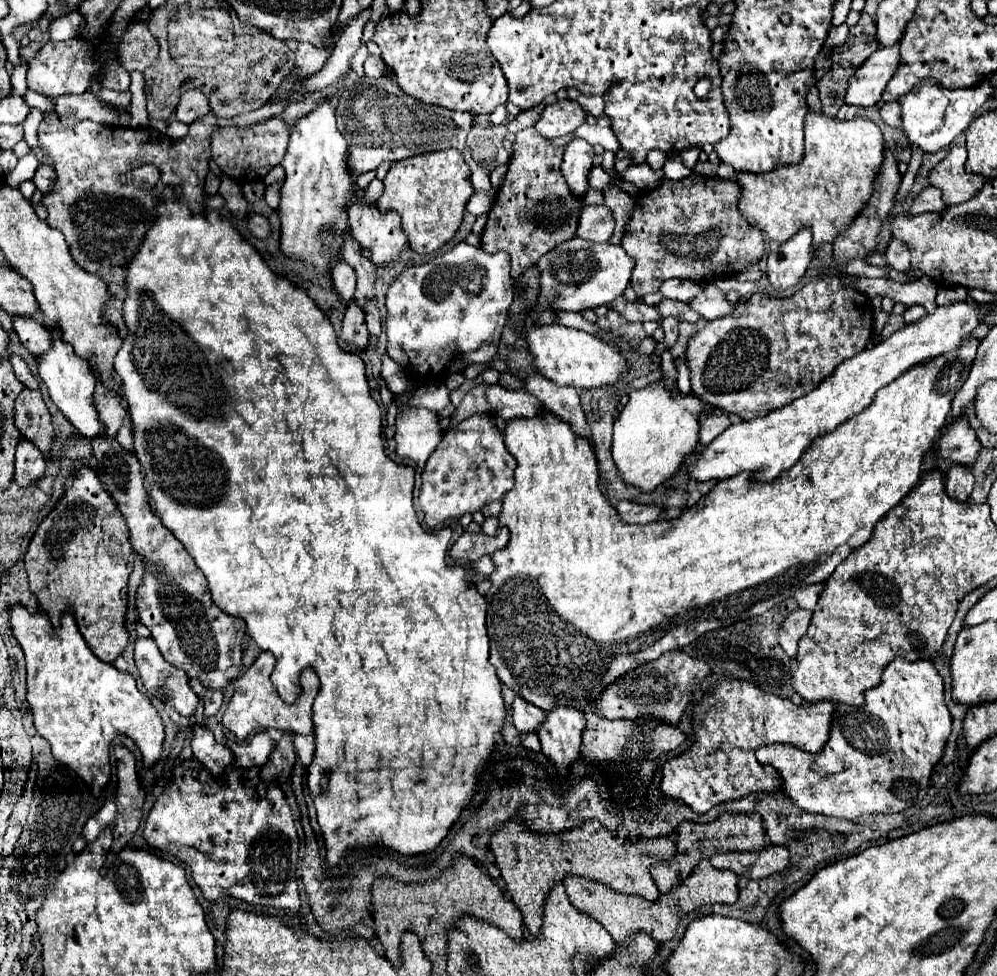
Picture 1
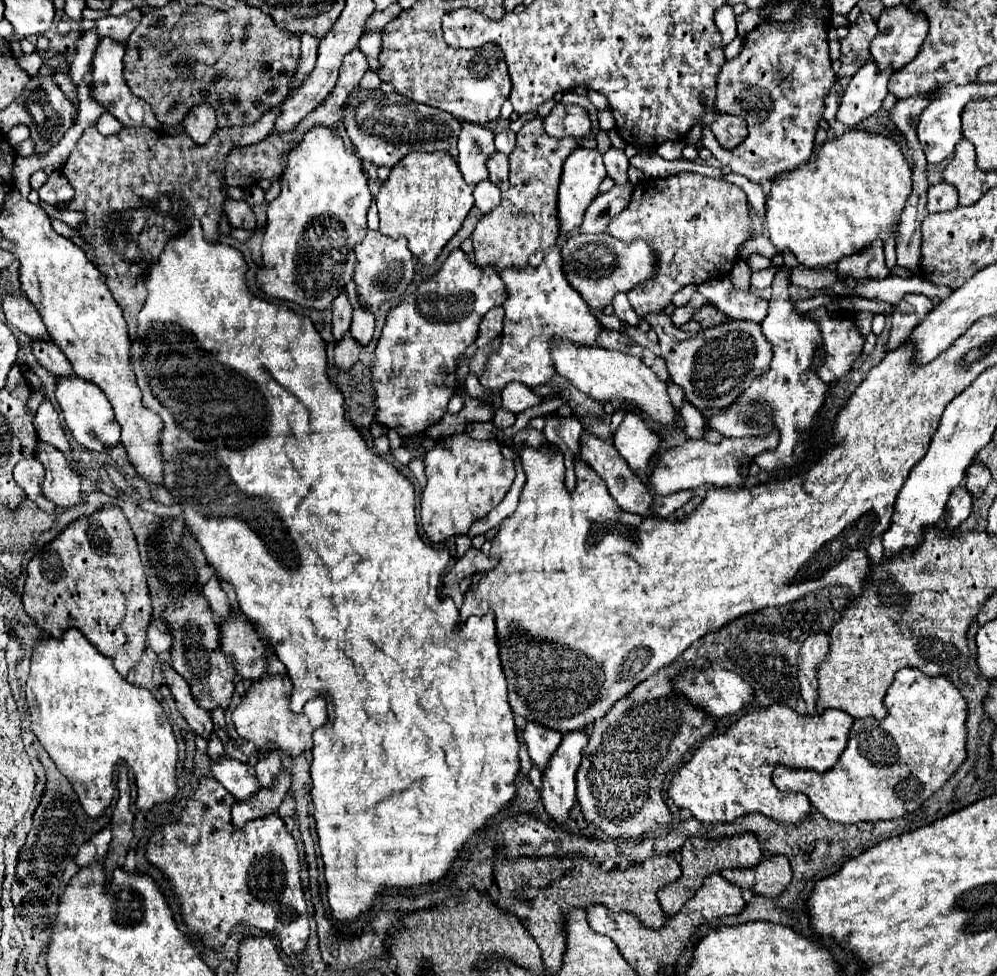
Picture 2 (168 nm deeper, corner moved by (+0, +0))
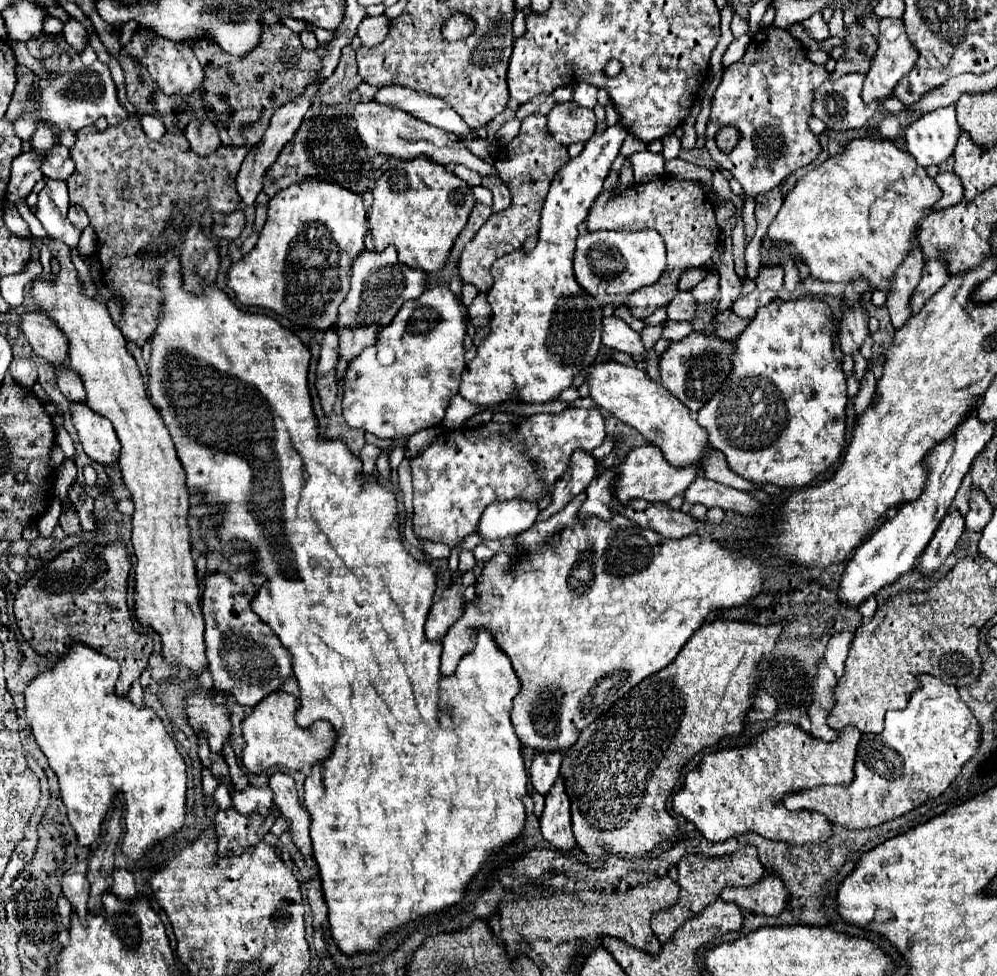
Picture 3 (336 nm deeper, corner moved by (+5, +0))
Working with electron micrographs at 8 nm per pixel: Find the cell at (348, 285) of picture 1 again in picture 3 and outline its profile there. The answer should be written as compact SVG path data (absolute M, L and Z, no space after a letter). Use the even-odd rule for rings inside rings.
M331 329L325 333L323 343L321 343L321 357L317 363L317 375L327 375L329 371L335 369L339 361L339 343L337 343L337 333Z

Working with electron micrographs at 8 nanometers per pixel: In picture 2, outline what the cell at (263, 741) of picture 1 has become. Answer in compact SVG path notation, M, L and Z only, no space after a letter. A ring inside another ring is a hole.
M276 749L268 751L268 753L256 763L256 767L254 767L256 779L260 781L260 785L262 785L262 787L272 785L272 781L274 781L274 777L278 775L280 767L282 767L282 765L280 765L280 755L278 755L278 751L276 751Z

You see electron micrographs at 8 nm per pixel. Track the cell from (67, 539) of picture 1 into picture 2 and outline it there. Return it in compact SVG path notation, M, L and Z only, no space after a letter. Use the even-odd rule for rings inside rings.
M102 505L94 519L76 519L64 531L58 533L40 553L28 563L28 577L24 583L24 609L36 621L36 625L52 637L62 637L68 627L76 627L102 655L112 659L116 671L122 677L140 661L142 649L146 647L146 627L152 617L152 605L146 585L144 567L140 563L138 545L134 533L120 507Z

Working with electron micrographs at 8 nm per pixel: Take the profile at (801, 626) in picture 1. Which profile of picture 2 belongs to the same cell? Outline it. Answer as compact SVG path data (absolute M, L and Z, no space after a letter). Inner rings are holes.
M816 631L810 633L798 651L798 681L800 681L800 695L804 697L804 701L808 703L808 713L816 713L814 711L814 701L816 701L816 689L818 683L814 683L814 671L818 669L818 663L826 657L826 633Z

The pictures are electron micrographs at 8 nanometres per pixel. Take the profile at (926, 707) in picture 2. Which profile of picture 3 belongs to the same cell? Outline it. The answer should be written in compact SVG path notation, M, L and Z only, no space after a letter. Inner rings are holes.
M919 675L921 689L913 693L903 711L887 711L885 729L881 735L863 735L857 749L855 779L849 787L813 787L797 795L785 797L785 807L789 811L817 811L825 815L833 825L843 825L847 829L871 829L895 817L909 813L911 809L937 799L947 791L953 779L961 773L963 765L975 755L981 743L981 727L971 709L959 697L957 687L943 683L933 675Z

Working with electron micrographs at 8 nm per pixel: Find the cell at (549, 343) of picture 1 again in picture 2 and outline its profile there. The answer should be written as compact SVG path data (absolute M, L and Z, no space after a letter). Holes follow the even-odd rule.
M556 339L552 345L552 363L560 377L568 379L576 389L582 393L598 399L598 401L614 401L614 399L626 399L640 407L644 413L648 413L654 421L668 425L674 421L676 409L670 403L666 383L656 377L652 369L648 369L638 357L610 351L602 347L582 347L568 339Z

